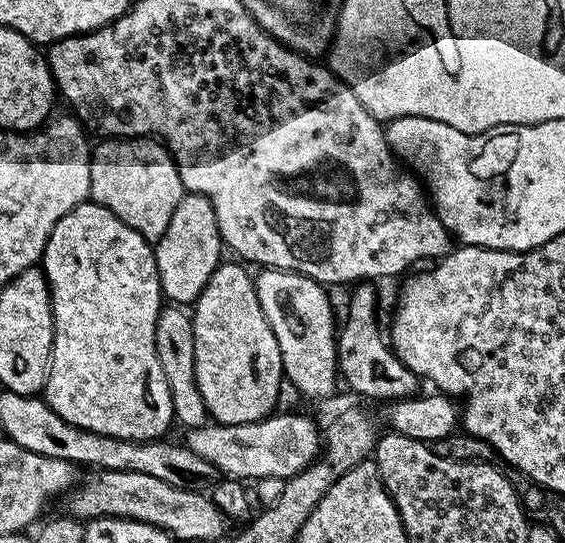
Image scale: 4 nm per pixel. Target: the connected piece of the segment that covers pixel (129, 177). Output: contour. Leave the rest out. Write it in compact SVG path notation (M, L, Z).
M106 138L103 144L95 143L90 154L90 200L104 206L124 222L136 234L140 234L151 242L157 242L168 230L168 221L176 206L180 206L184 189L180 182L180 174L176 170L176 162L170 157L165 144L154 138Z

